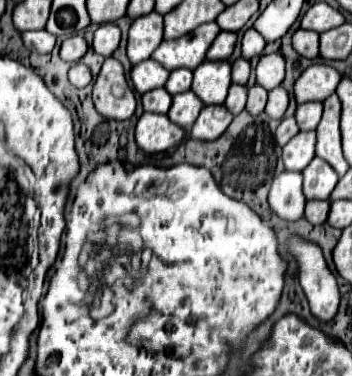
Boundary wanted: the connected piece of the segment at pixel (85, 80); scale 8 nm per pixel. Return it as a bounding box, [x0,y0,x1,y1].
[68,63,92,89]

